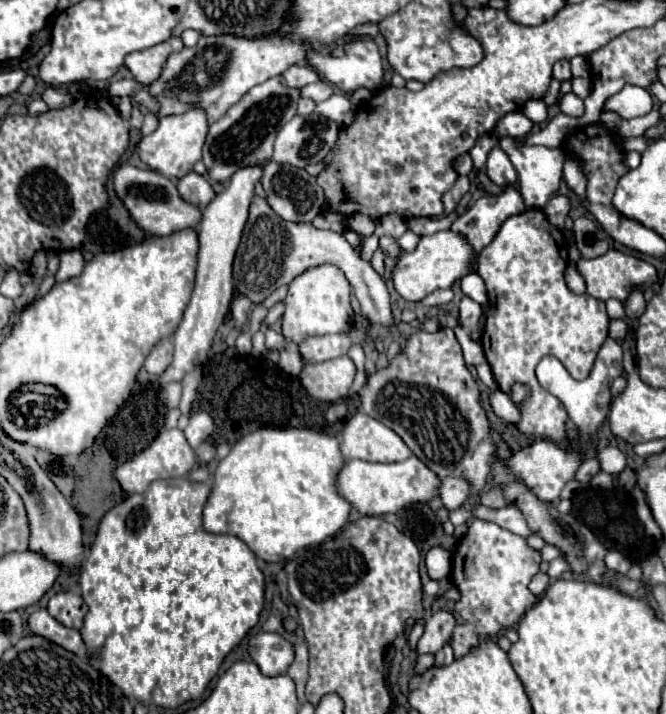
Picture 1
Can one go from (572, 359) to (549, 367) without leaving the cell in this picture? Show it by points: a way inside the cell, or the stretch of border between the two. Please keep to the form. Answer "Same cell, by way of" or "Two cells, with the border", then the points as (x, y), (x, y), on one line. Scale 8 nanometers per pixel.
Two cells, with the border (554, 395), (545, 388), (542, 388), (535, 373), (538, 364), (546, 356), (558, 358), (574, 380), (585, 380), (594, 367), (599, 351)

